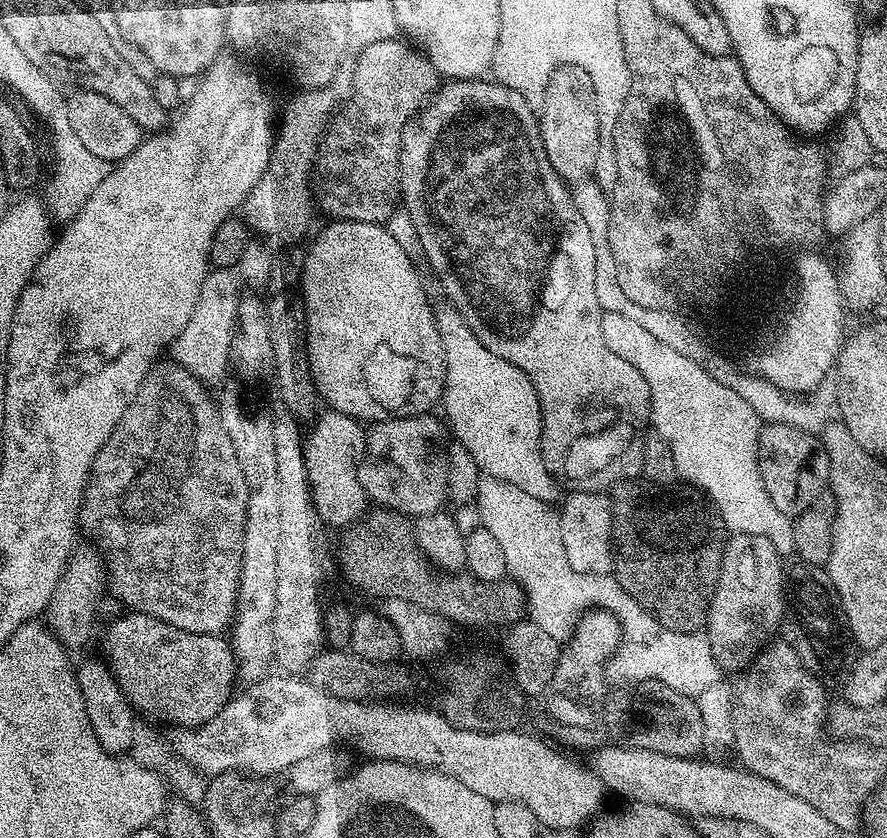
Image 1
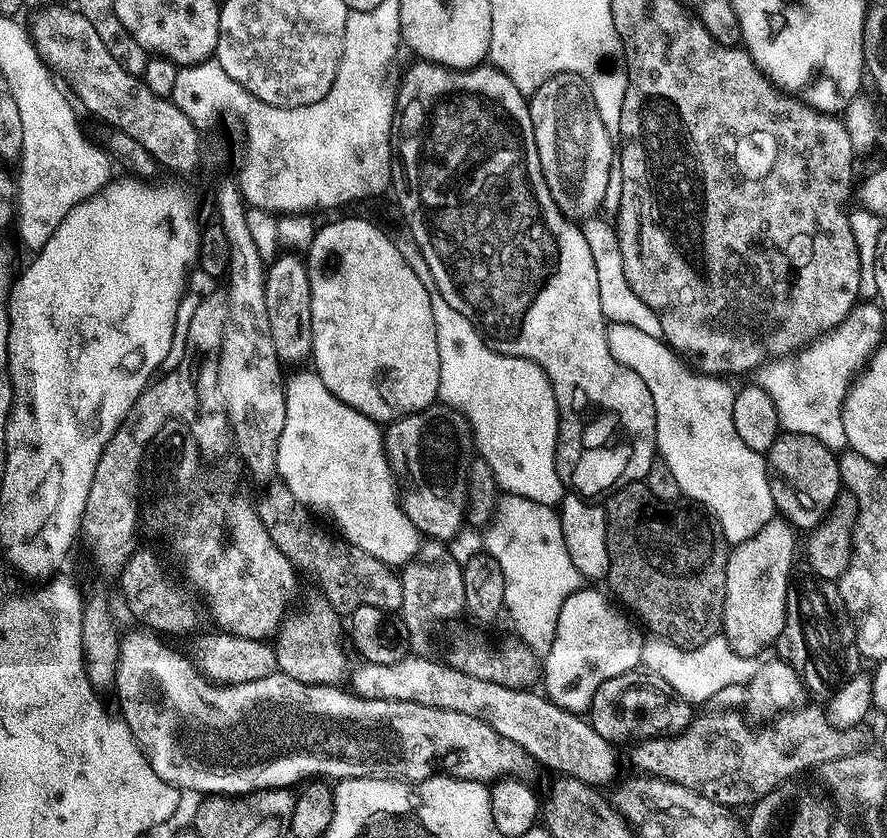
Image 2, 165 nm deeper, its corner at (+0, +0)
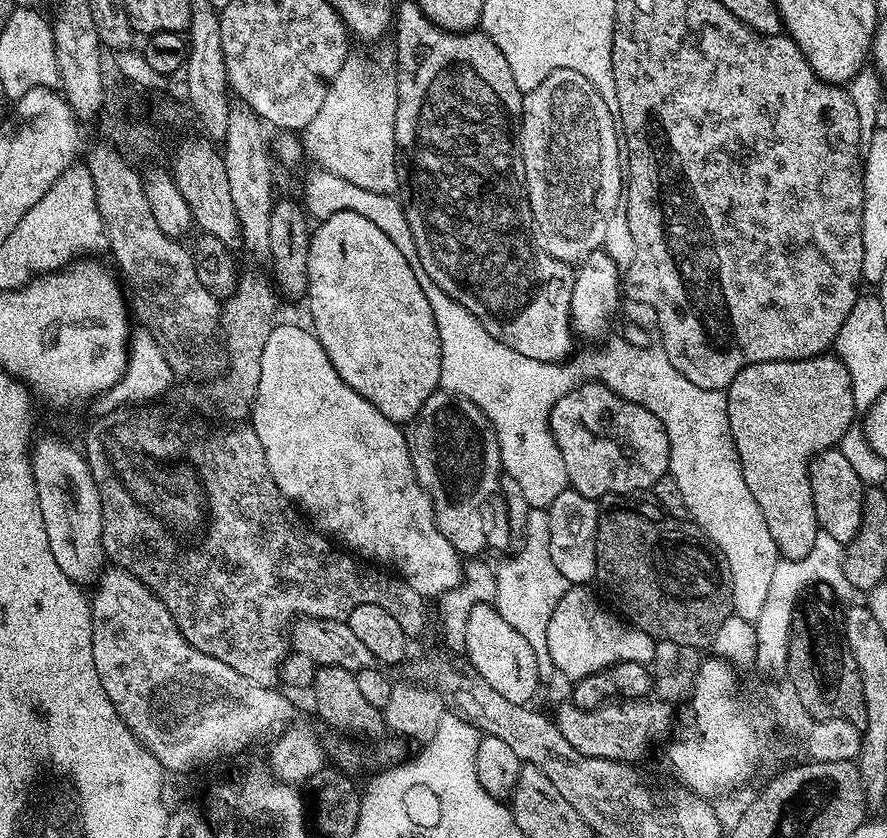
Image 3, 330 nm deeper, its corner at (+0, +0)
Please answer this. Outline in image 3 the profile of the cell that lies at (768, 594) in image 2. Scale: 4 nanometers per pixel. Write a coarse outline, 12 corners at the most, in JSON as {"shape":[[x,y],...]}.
{"shape":[[835,354],[728,384],[742,474],[777,546],[812,548],[808,463],[858,416]]}

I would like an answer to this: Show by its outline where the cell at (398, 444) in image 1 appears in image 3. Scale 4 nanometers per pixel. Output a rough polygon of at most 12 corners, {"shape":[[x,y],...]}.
{"shape":[[438,390],[406,439],[436,525],[461,557],[488,544],[496,431]]}

